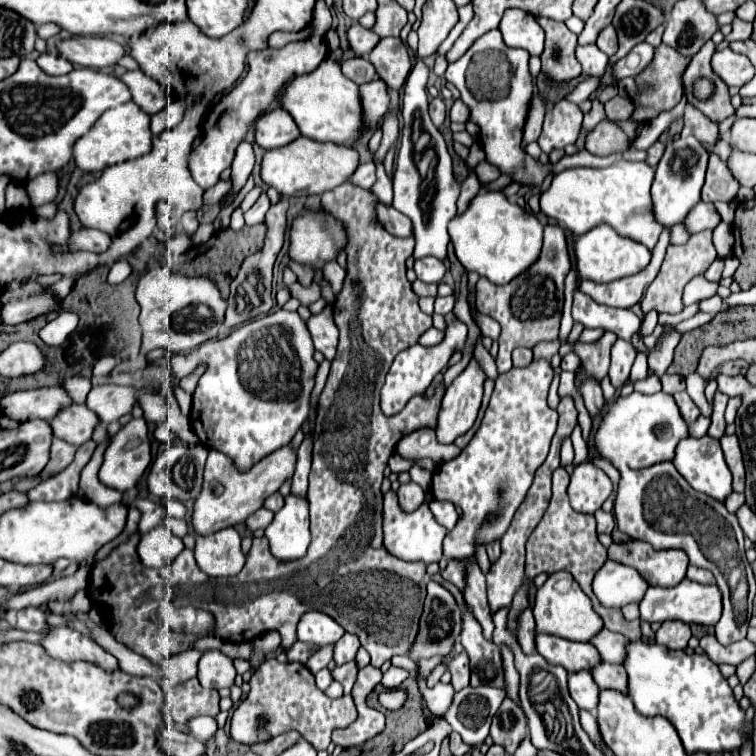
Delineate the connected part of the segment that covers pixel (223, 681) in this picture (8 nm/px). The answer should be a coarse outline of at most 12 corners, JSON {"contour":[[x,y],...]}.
{"contour":[[218,649],[198,661],[198,679],[206,689],[234,683],[232,659]]}

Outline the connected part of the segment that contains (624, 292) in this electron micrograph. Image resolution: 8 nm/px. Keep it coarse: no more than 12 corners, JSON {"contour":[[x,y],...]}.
{"contour":[[664,229],[644,271],[614,283],[582,281],[580,291],[600,305],[634,307],[664,259]]}

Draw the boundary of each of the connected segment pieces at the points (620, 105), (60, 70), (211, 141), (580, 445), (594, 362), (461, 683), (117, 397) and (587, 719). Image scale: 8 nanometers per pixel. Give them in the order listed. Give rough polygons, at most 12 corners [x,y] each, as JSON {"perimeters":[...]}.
{"perimeters":[[[612,99],[604,105],[610,119],[630,119],[634,103]],[[42,53],[36,63],[48,75],[72,71],[72,63],[56,53]],[[332,13],[308,39],[250,51],[246,75],[212,107],[190,173],[210,189],[288,81],[328,57]],[[579,425],[570,437],[575,453],[573,465],[586,461],[588,447]],[[606,331],[598,341],[572,343],[584,375],[602,381],[610,367],[616,335]],[[460,653],[448,665],[456,691],[468,687],[468,655]],[[128,385],[92,387],[86,405],[102,423],[118,421],[136,405]],[[580,711],[584,731],[604,753],[604,741],[596,727],[596,715]]]}

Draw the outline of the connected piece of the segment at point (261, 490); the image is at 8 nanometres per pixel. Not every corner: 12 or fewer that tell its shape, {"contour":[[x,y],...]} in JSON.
{"contour":[[290,445],[248,471],[210,451],[194,535],[244,523],[296,465]]}

